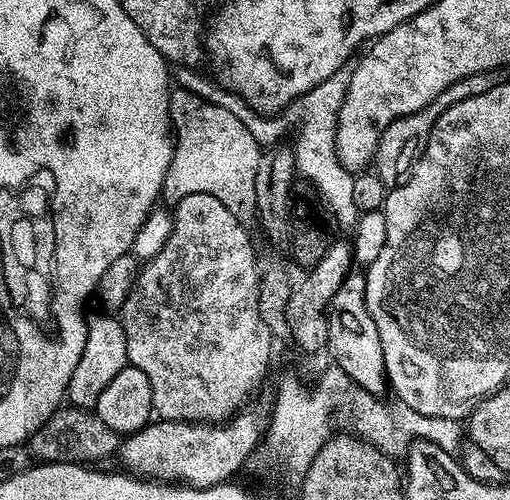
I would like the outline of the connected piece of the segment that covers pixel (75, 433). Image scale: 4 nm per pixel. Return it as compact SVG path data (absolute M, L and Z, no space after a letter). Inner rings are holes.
M60 406L34 431L28 441L28 451L31 457L35 461L47 464L94 466L97 465L97 460L113 457L119 447L119 433L104 426L97 412L73 406Z

